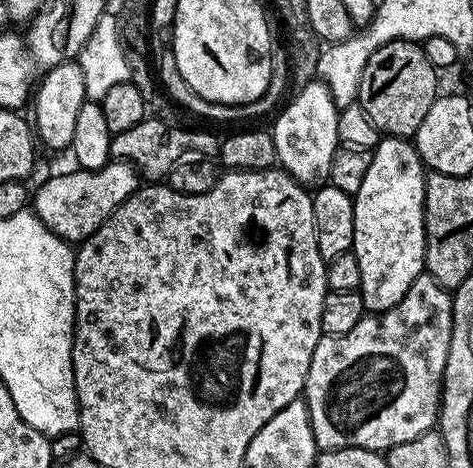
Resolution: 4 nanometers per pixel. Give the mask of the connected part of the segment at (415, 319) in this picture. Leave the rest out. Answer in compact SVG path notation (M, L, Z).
M422 275L411 283L407 295L403 295L395 307L365 316L351 327L351 331L347 331L347 335L322 335L311 355L311 367L303 390L318 450L363 447L384 451L395 447L395 443L407 443L407 439L430 432L439 421L441 383L452 330L453 299L450 290L443 288L433 277Z

